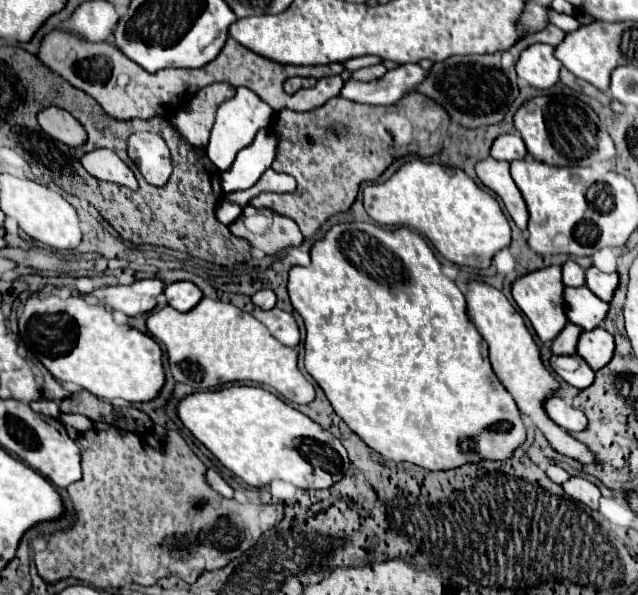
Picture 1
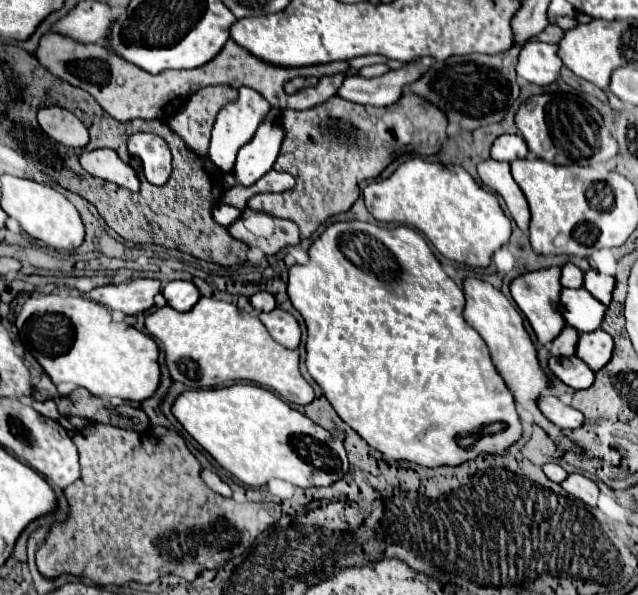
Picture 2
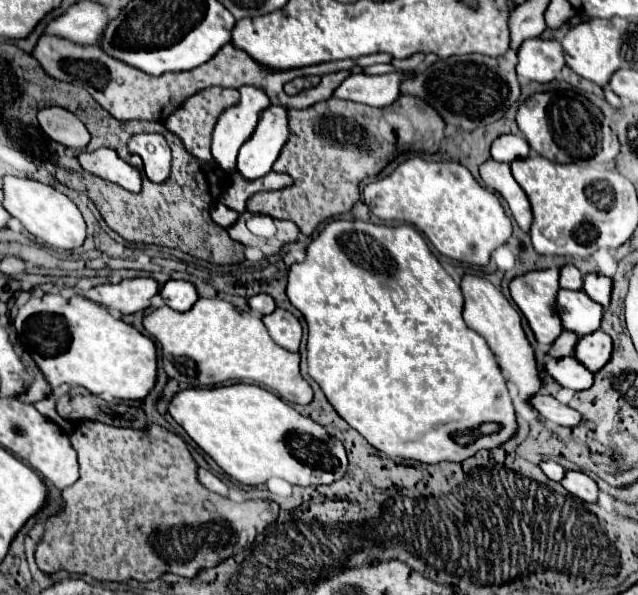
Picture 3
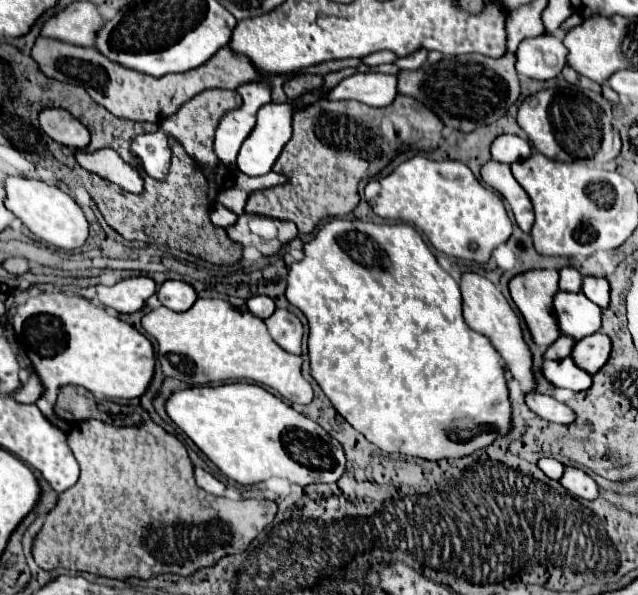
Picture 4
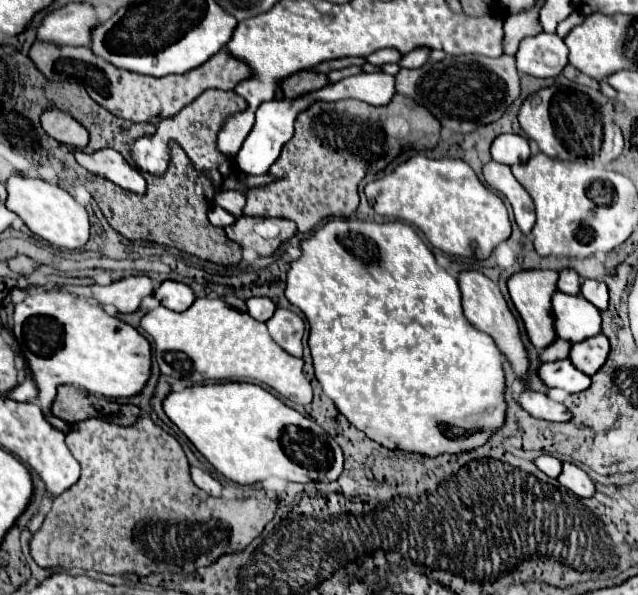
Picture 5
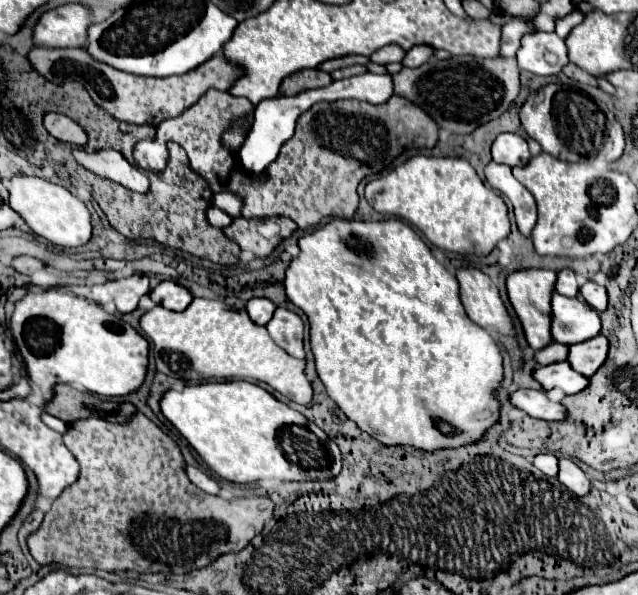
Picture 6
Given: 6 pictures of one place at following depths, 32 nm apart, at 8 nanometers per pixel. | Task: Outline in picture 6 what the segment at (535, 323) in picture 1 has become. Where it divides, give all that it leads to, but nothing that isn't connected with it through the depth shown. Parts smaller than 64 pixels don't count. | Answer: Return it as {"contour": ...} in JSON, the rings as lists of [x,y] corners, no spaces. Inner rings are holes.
{"contour":[[[516,270],[508,274],[506,278],[506,290],[508,290],[508,300],[522,324],[526,342],[532,350],[540,350],[546,344],[550,344],[550,298],[554,292],[554,282],[556,282],[556,272],[552,270]]]}

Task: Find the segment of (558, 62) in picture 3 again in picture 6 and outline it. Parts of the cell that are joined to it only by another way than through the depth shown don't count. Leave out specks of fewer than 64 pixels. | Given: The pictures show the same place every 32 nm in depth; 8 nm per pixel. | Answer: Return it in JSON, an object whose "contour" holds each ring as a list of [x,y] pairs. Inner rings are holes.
{"contour":[[[528,32],[518,50],[518,68],[538,76],[554,76],[568,64],[566,44],[554,32]]]}

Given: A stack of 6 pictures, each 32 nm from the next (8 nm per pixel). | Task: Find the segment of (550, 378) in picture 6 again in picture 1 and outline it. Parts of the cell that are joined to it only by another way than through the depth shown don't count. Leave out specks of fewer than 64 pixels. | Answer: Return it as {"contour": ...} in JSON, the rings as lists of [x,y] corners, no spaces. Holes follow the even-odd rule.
{"contour":[[[552,356],[550,358],[552,370],[570,386],[582,390],[588,388],[594,382],[594,370],[588,368],[588,364],[578,356]]]}

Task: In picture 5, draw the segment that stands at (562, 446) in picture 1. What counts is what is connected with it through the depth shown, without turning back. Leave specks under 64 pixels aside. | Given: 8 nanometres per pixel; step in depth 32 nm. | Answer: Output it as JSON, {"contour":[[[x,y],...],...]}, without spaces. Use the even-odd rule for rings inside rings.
{"contour":[[[464,270],[460,272],[458,276],[458,284],[460,284],[460,292],[462,292],[462,306],[464,306],[464,314],[466,318],[480,330],[488,332],[496,346],[500,348],[500,352],[510,360],[512,364],[512,370],[516,376],[524,376],[526,374],[526,368],[528,368],[528,358],[526,358],[526,350],[520,342],[520,330],[518,330],[518,324],[516,324],[516,318],[512,316],[512,312],[508,310],[506,306],[506,300],[502,298],[498,286],[488,278],[484,276],[482,272],[478,270]]]}

